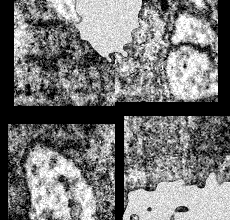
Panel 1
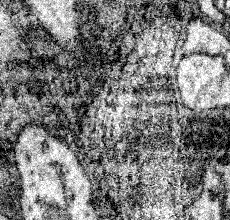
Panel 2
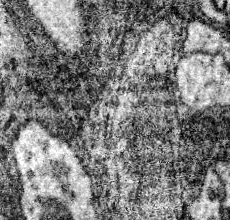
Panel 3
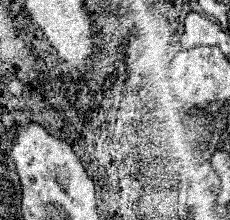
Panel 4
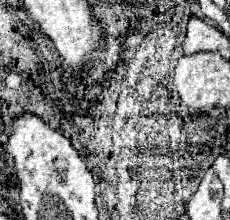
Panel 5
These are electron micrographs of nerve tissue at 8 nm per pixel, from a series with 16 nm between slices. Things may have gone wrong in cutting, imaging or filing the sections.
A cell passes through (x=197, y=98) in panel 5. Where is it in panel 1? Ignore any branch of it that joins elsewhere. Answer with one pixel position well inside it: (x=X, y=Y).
(x=193, y=77)

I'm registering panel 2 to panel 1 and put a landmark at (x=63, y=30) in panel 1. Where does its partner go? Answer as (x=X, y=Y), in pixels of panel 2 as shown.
(x=50, y=35)

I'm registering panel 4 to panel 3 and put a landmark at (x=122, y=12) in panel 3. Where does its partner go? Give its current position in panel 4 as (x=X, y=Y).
(x=126, y=17)

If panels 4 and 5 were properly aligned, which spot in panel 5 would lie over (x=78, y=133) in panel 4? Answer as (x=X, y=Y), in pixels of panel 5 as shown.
(x=76, y=127)

